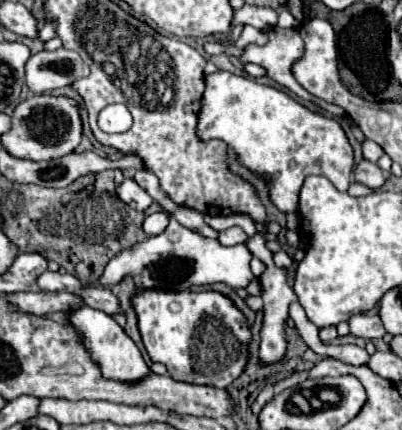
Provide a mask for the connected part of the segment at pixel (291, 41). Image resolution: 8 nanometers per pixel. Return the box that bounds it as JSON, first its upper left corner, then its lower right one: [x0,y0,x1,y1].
[241,26,357,126]

